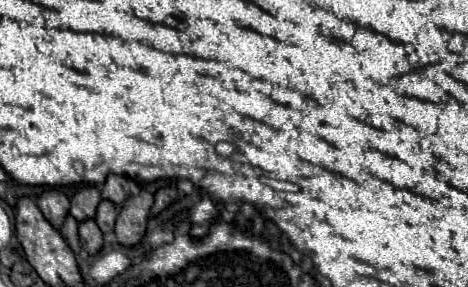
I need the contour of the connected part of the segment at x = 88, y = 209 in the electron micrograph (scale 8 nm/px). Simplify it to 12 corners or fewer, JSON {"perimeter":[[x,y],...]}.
{"perimeter":[[95,186],[81,188],[71,198],[69,214],[83,222],[95,218],[101,194]]}

